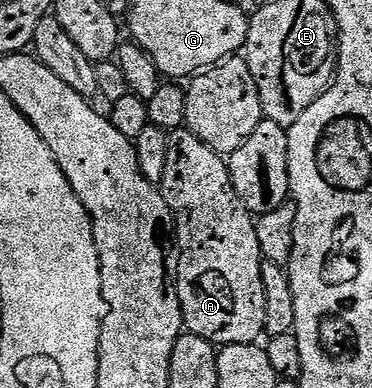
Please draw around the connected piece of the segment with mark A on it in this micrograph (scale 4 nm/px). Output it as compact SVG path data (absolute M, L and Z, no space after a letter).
M178 129L170 135L170 148L168 149L168 165L164 165L164 177L160 184L164 200L171 209L178 209L182 219L175 219L176 233L182 237L182 247L185 247L186 256L182 259L181 282L177 285L178 300L182 306L182 321L185 330L196 337L204 337L210 343L227 347L233 343L258 343L263 338L266 329L266 302L264 301L264 281L262 280L263 257L260 249L260 237L256 237L256 219L247 211L244 201L236 193L234 183L230 180L230 168L223 156L217 155L211 147L204 145L200 137L196 137L189 129Z

